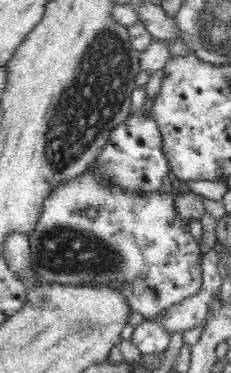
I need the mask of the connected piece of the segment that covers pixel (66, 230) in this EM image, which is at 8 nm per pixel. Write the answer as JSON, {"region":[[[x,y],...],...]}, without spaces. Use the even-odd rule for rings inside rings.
{"region":[[[90,168],[87,172],[55,187],[43,201],[41,215],[30,233],[31,270],[40,283],[111,284],[123,292],[131,311],[141,313],[147,320],[155,320],[176,303],[195,295],[202,286],[202,255],[199,244],[189,232],[189,226],[179,217],[170,190],[151,193],[127,191],[102,179],[103,171]],[[97,207],[95,218],[89,219],[85,209]]]}

